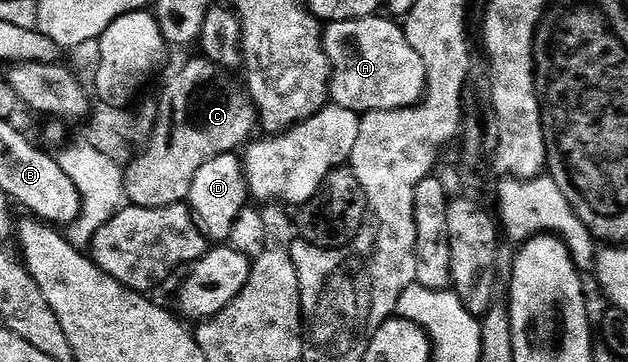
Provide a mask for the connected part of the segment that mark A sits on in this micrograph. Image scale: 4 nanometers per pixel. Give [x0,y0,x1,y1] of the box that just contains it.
[322,16,426,115]

